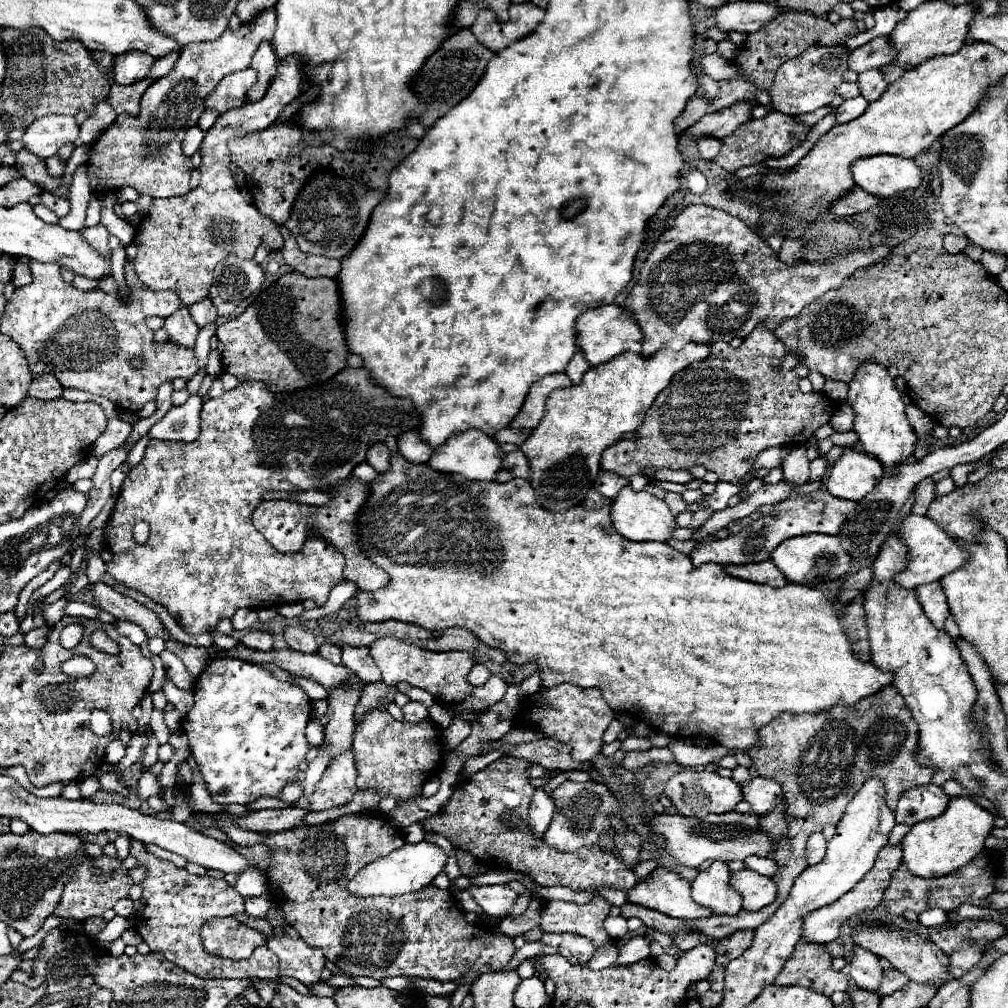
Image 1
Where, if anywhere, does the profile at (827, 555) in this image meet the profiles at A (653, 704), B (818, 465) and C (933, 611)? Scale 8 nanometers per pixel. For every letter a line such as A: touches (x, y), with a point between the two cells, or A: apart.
A: touches (798, 583)
B: apart
C: apart

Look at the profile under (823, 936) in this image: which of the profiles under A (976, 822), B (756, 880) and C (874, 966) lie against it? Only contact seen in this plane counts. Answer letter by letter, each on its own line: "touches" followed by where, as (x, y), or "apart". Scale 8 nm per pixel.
A: touches (902, 852)
B: apart
C: apart

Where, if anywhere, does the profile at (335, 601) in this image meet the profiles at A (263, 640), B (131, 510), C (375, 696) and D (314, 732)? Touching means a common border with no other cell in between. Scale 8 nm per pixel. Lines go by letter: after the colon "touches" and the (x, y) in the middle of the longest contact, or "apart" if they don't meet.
A: apart
B: touches (329, 593)
C: apart
D: apart

